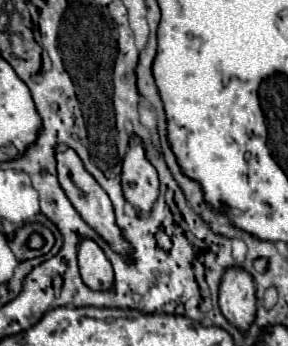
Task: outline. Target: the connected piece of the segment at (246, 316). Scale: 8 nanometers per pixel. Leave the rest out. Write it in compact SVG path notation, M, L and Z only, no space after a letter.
M228 268L220 284L220 310L238 330L248 330L256 318L256 288L242 268Z

